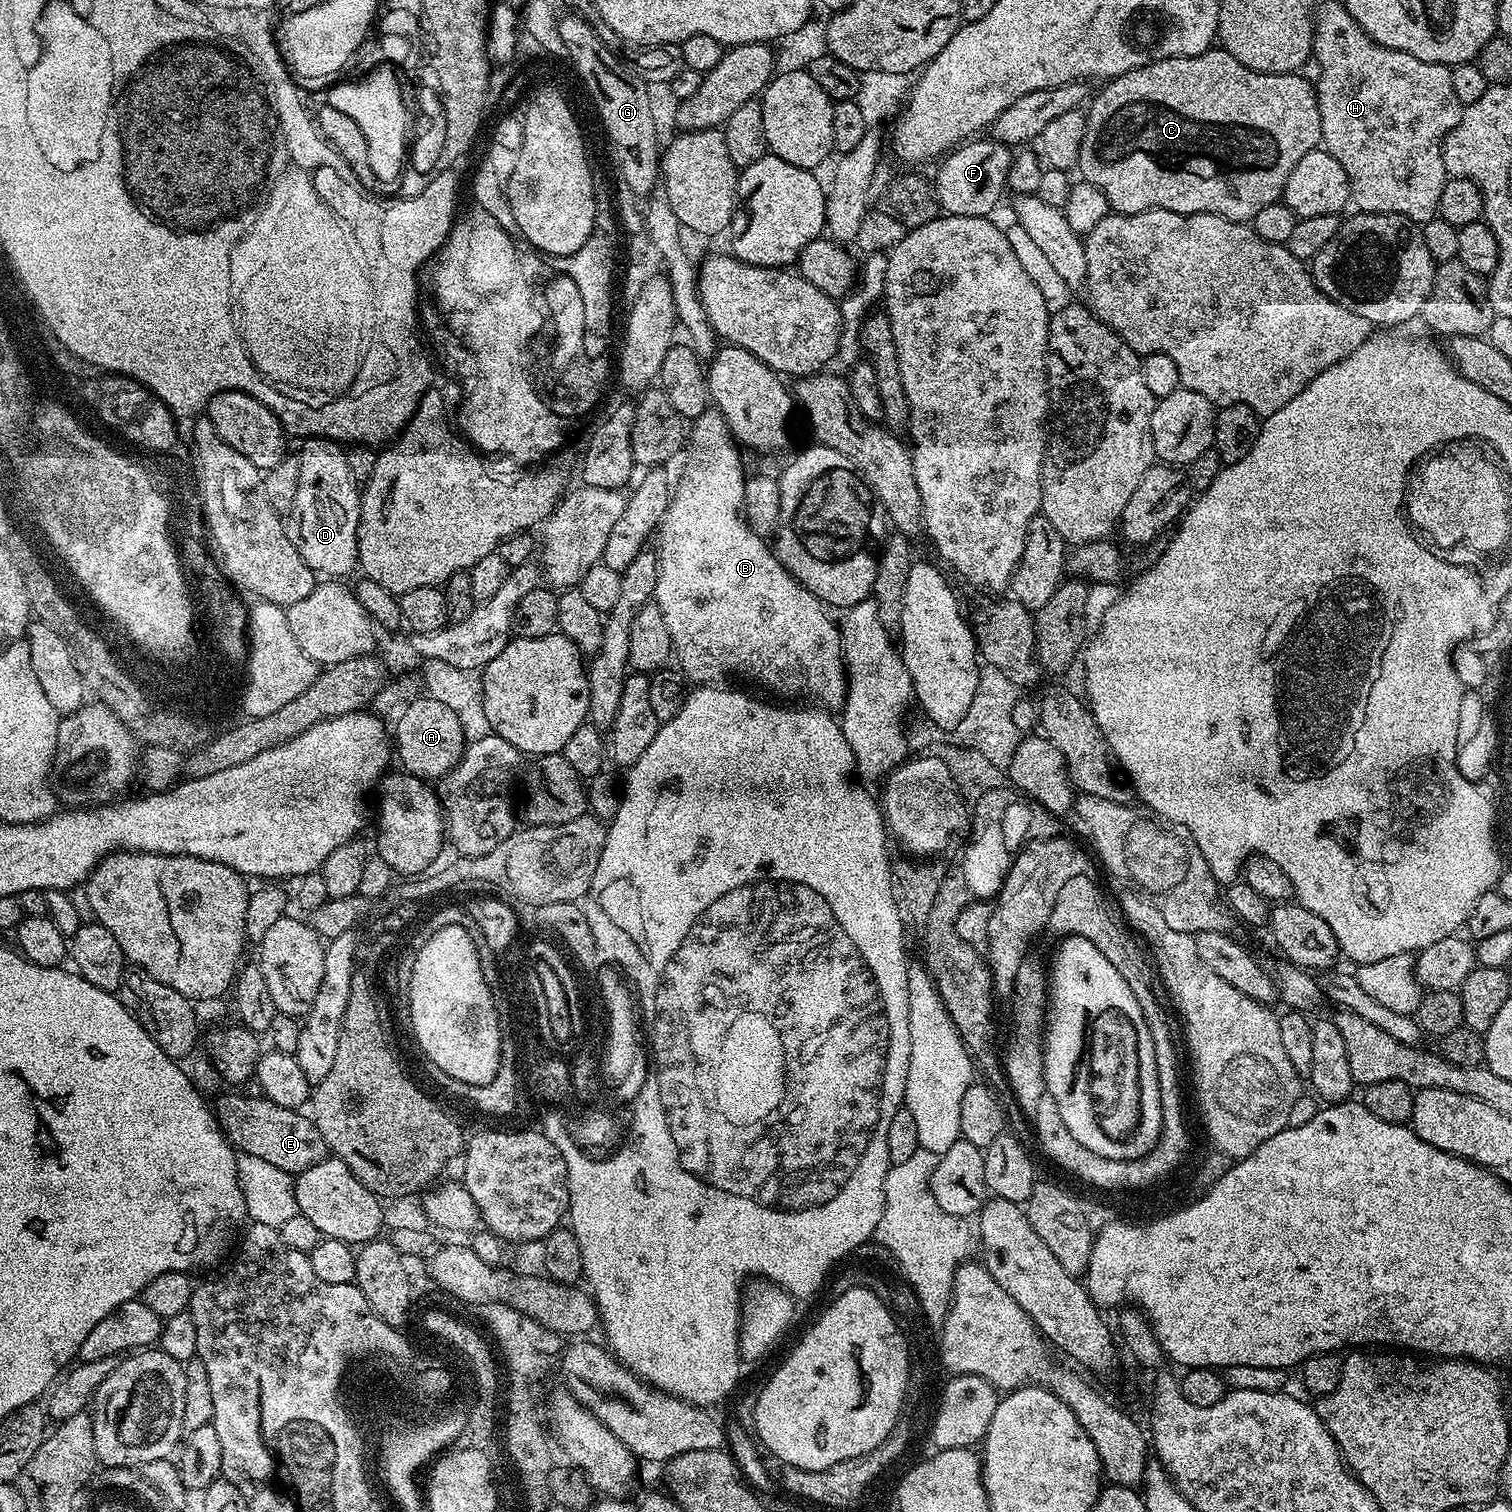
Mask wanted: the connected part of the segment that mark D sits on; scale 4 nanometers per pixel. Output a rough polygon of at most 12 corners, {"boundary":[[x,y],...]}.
{"boundary":[[307,437],[287,538],[317,575],[357,565],[345,447]]}

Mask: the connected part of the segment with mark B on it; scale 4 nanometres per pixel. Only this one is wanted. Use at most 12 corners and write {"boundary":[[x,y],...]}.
{"boundary":[[690,428],[654,603],[679,671],[843,709],[841,629],[747,524],[741,449]]}

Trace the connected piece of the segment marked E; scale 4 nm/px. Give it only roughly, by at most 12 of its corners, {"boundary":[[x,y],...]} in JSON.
{"boundary":[[228,1090],[216,1123],[237,1153],[291,1174],[326,1159],[311,1115]]}

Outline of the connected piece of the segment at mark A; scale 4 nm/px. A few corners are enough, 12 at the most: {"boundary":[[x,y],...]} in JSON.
{"boundary":[[427,695],[399,709],[394,756],[440,782],[462,758],[458,714]]}

